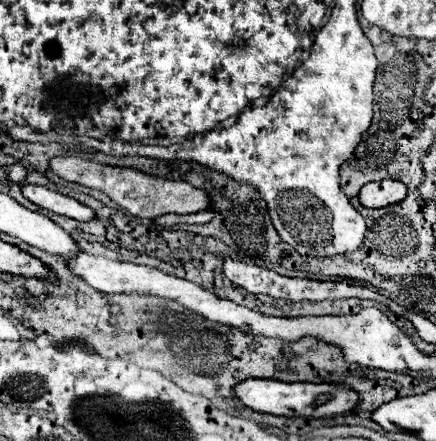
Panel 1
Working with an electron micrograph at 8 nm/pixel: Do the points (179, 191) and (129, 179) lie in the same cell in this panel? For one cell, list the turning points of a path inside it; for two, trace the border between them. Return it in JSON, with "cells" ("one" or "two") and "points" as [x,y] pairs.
{"cells":"one","points":[[158,186]]}

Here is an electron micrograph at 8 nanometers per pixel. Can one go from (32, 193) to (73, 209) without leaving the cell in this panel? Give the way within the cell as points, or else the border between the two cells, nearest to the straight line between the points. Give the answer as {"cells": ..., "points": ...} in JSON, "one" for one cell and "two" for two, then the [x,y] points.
{"cells":"one","points":[[51,198]]}

